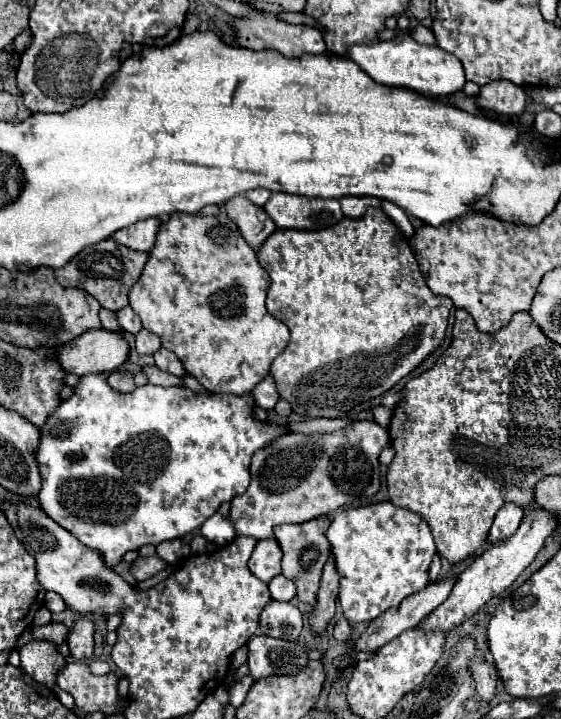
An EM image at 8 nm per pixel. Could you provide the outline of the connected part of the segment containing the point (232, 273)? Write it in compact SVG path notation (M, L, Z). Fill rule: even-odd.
M224 212L218 216L202 216L202 214L172 214L168 218L168 222L162 222L162 226L158 228L158 238L154 242L156 246L152 246L152 250L148 252L148 262L138 278L138 282L130 288L130 306L134 308L134 312L140 316L142 326L154 334L158 334L162 338L162 346L172 350L184 364L184 368L188 370L190 376L194 376L202 386L206 386L208 392L212 394L234 394L234 396L242 396L252 392L252 388L266 378L272 360L286 348L288 340L290 340L290 332L288 328L278 322L276 318L272 318L264 306L266 300L266 290L268 290L268 278L266 278L266 270L262 270L256 252L248 246L248 242L242 238L238 226L234 220L230 220Z

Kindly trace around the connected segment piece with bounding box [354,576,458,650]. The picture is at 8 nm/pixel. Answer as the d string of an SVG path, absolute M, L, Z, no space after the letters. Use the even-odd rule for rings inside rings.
M452 576L448 580L442 580L442 582L434 582L434 584L428 584L426 588L422 588L420 592L412 594L410 598L406 598L406 602L400 602L398 606L394 606L394 610L386 610L386 614L382 614L382 618L376 618L374 622L370 622L366 626L366 630L360 634L360 638L354 642L354 646L360 650L376 650L380 648L382 644L390 642L392 638L396 638L398 634L402 634L402 630L408 630L408 628L414 628L418 626L432 610L436 610L452 592L454 588L454 582L458 580L458 576Z

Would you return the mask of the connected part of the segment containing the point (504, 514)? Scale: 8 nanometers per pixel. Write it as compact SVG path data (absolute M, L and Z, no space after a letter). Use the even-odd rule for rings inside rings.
M506 502L506 506L502 506L502 510L494 518L494 524L490 530L490 542L496 544L498 540L512 536L518 530L522 518L524 518L522 506L514 506L514 502Z

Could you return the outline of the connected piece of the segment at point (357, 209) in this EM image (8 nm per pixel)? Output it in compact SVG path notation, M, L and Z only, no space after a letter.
M346 196L340 200L340 204L342 204L344 216L348 216L348 218L362 218L364 212L366 212L370 206L379 207L381 205L381 200L368 196Z

